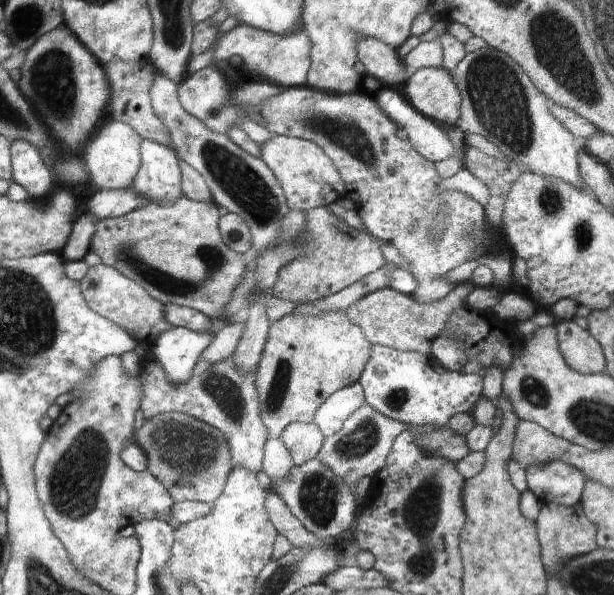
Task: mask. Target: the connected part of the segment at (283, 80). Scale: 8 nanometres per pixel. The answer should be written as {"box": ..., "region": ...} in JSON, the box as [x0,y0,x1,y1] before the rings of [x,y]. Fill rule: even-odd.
{"box":[191,19,311,87],"region":[[[205,19],[194,26],[194,38],[192,41],[191,55],[201,55],[212,45],[214,45],[214,55],[212,63],[218,66],[221,61],[228,61],[233,55],[239,55],[242,61],[240,73],[251,78],[247,73],[253,71],[261,79],[269,79],[279,87],[303,87],[306,85],[307,74],[311,67],[311,37],[305,29],[305,23],[299,23],[295,31],[289,31],[289,35],[279,37],[275,33],[263,31],[263,29],[253,29],[249,25],[238,25],[221,34],[219,25],[213,25],[211,19]]]}

